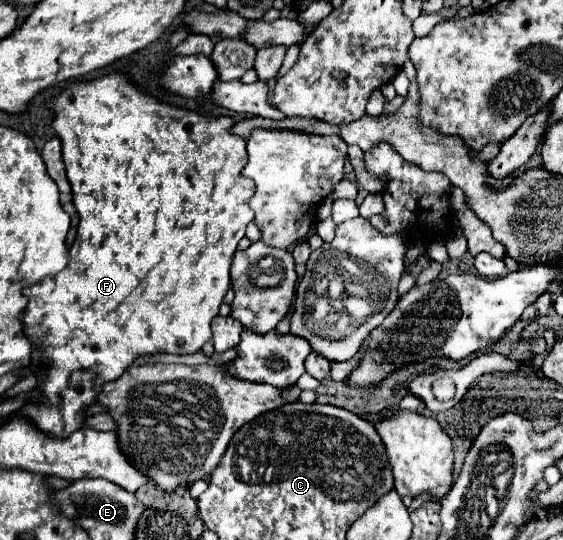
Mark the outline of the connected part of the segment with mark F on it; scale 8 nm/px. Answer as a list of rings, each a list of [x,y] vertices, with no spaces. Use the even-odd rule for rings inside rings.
[[[109,74],[107,78],[97,78],[90,81],[76,81],[67,86],[57,98],[49,100],[49,108],[55,112],[55,132],[63,142],[63,160],[67,168],[67,180],[73,190],[73,204],[79,212],[79,226],[77,238],[69,248],[71,260],[63,272],[47,276],[45,280],[25,288],[23,296],[27,296],[25,316],[21,316],[23,334],[31,340],[33,348],[39,348],[39,362],[37,362],[37,384],[35,390],[39,392],[39,400],[29,400],[17,414],[27,418],[39,430],[53,438],[67,438],[85,424],[85,410],[97,400],[105,382],[117,380],[139,356],[153,356],[159,352],[167,354],[195,354],[203,348],[205,342],[211,340],[211,320],[217,316],[219,306],[229,290],[231,278],[229,268],[233,254],[237,250],[237,242],[245,236],[247,224],[255,218],[249,200],[255,194],[255,184],[249,178],[243,178],[241,170],[247,164],[247,150],[245,140],[239,136],[229,134],[231,120],[229,118],[207,118],[197,112],[161,104],[159,100],[143,94],[137,90],[127,76],[123,74]]]

